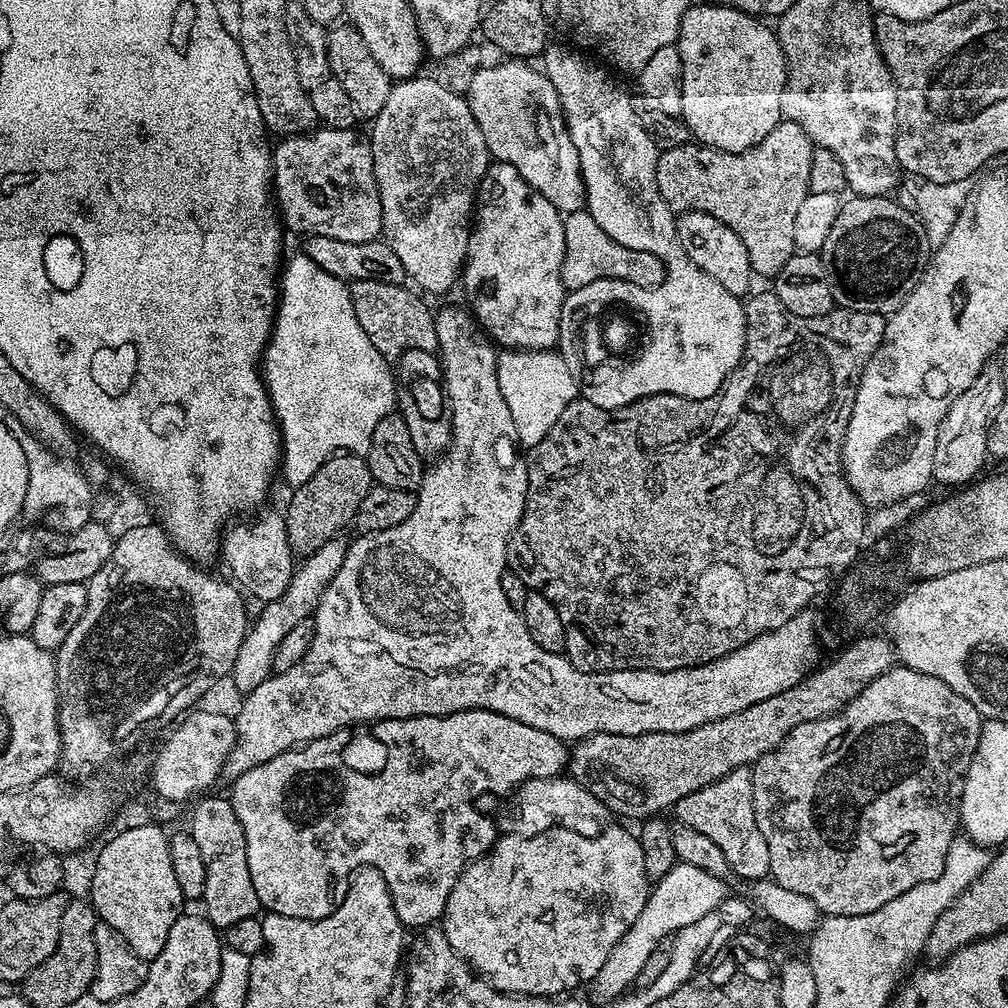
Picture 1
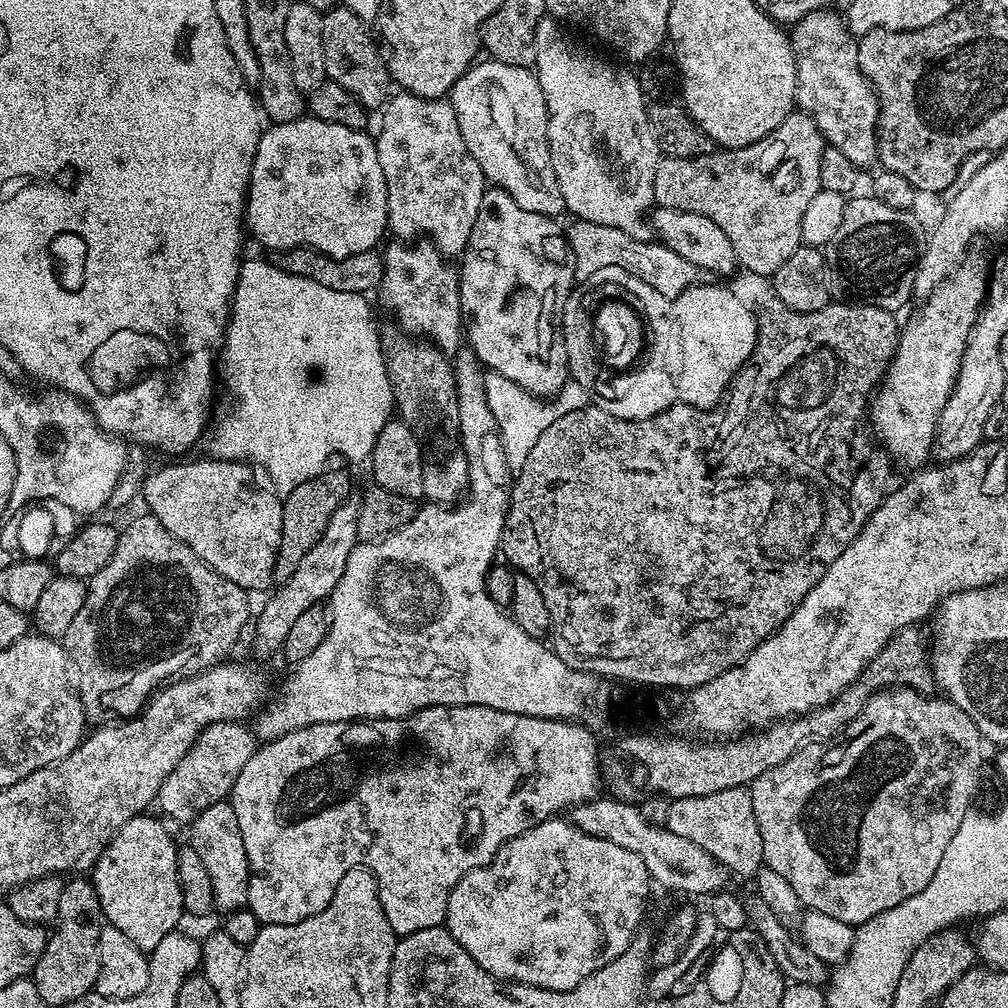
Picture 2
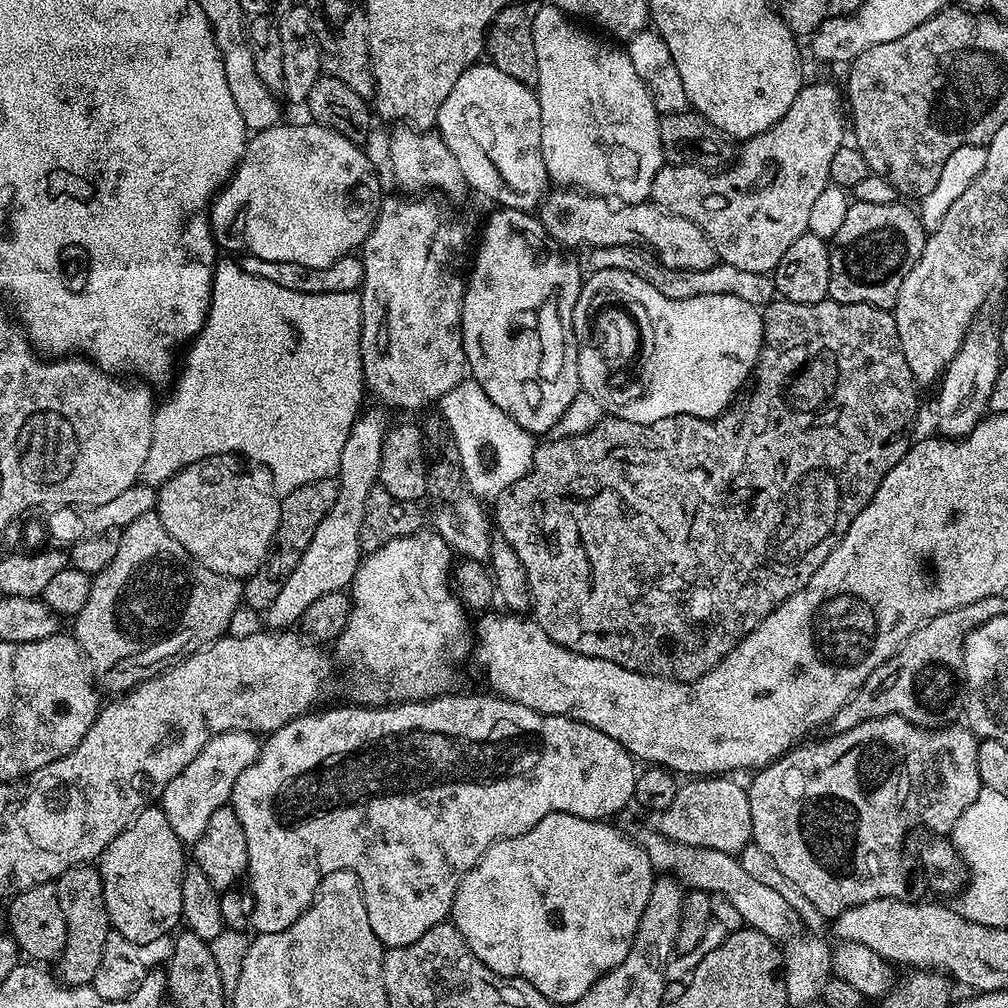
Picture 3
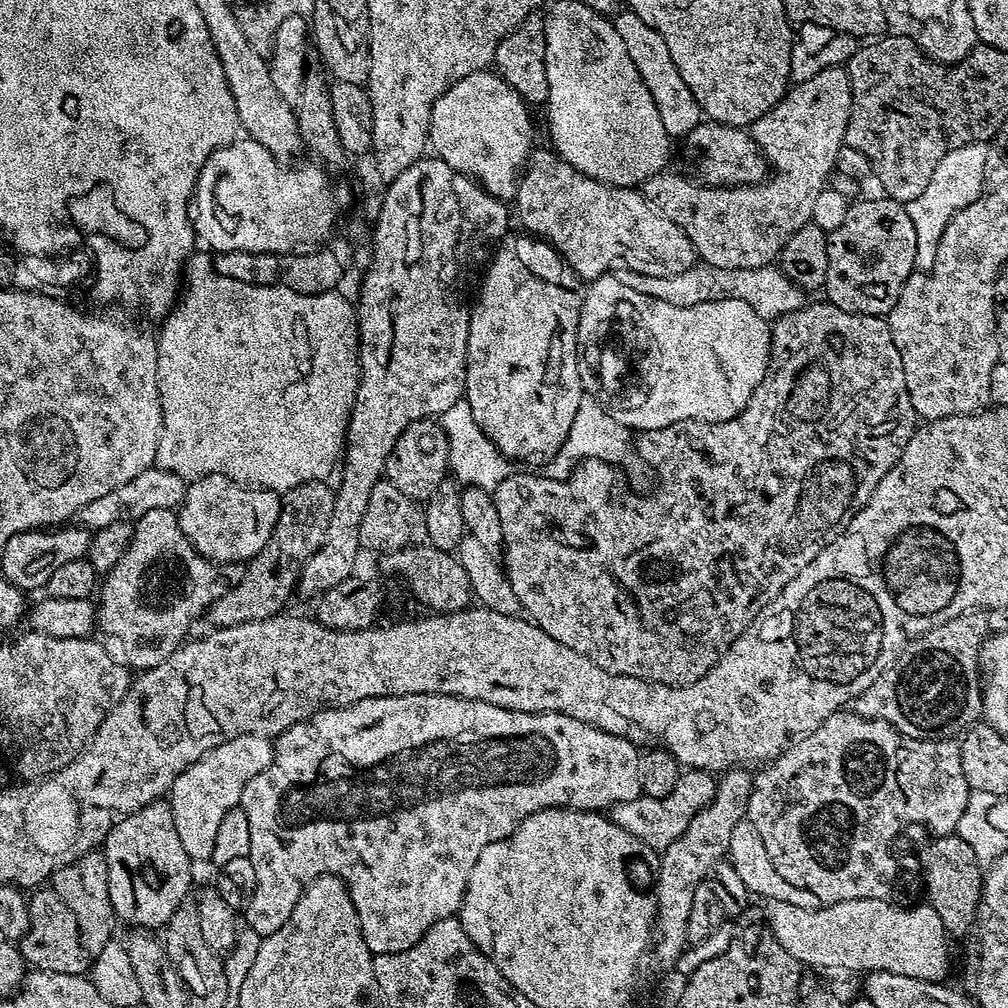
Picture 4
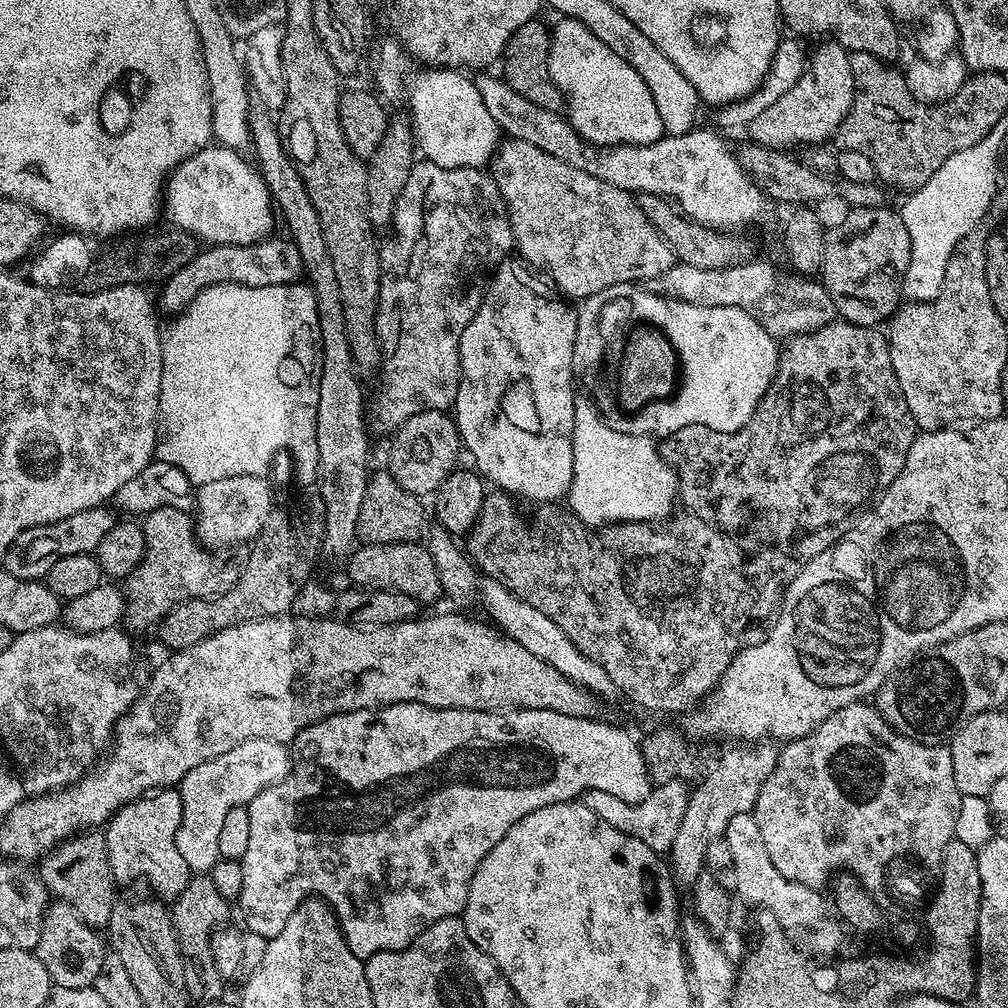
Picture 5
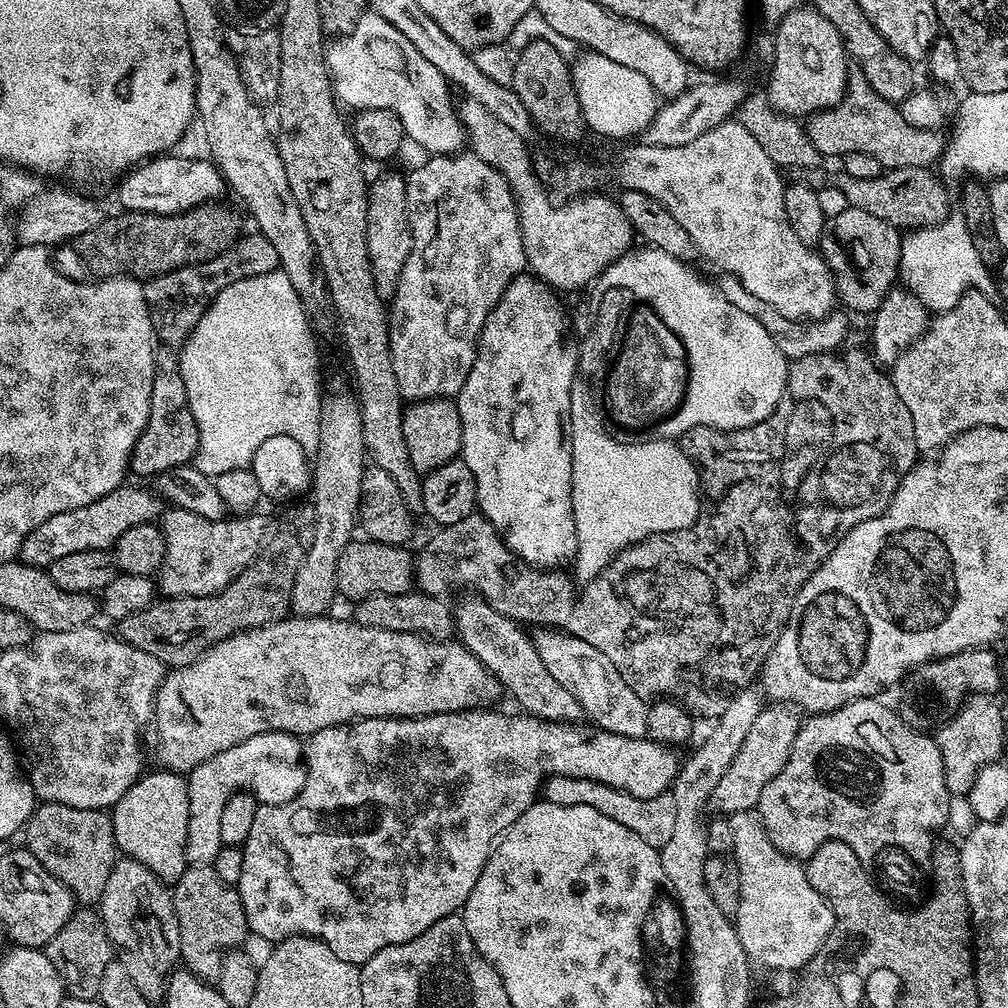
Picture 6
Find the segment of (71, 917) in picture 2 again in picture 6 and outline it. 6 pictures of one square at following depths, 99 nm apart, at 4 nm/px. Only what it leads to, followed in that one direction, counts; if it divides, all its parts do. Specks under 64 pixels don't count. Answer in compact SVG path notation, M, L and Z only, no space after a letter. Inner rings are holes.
M40 802L37 803L31 818L23 829L22 836L28 839L27 851L32 852L34 858L38 858L38 862L42 862L42 866L46 866L46 870L50 870L50 874L54 874L54 878L58 878L58 882L62 882L62 886L69 888L79 903L80 900L84 903L81 905L99 905L102 890L106 890L106 882L110 878L110 870L118 859L112 817L107 811L82 810L65 804Z

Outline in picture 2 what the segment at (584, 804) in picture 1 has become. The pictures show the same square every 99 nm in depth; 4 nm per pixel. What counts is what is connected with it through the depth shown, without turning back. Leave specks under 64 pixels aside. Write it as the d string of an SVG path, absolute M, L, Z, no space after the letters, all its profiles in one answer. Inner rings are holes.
M599 796L571 809L570 819L583 833L610 841L630 853L638 854L649 877L672 892L689 892L692 896L707 897L721 891L727 885L724 883L730 879L724 865L706 854L702 846L694 846L694 842L681 838L666 826L646 822L635 803Z

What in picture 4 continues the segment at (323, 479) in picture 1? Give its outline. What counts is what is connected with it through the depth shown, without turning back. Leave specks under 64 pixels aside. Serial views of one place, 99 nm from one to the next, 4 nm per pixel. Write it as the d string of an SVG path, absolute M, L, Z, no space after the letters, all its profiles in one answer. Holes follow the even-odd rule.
M323 480L302 482L302 486L294 486L291 490L280 496L280 513L277 524L270 534L269 541L258 555L249 560L244 569L244 577L236 585L229 587L208 608L206 620L212 623L213 629L229 628L246 622L258 622L271 616L281 615L291 598L292 592L297 591L300 575L306 562L317 552L326 538L326 526L330 526L330 514L334 514L335 491Z

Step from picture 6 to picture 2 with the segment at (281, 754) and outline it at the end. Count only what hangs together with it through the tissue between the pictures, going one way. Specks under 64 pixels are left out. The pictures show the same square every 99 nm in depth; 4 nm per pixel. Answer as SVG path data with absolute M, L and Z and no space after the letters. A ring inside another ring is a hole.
M239 721L212 723L204 728L202 734L187 752L186 758L174 766L159 788L158 806L174 820L189 823L214 802L225 799L233 788L243 766L253 756L256 749L255 733Z

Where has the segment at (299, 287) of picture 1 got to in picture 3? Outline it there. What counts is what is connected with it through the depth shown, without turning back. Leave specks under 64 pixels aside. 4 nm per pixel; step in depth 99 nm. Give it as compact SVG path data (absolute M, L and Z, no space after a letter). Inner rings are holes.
M224 259L217 263L213 271L212 301L210 302L208 317L204 323L204 328L183 353L182 363L179 365L178 375L174 380L176 389L161 404L159 401L158 407L152 413L150 450L146 453L146 462L142 462L139 483L156 490L192 463L222 456L231 457L235 454L237 457L245 456L246 459L253 460L254 463L268 468L269 474L272 475L271 491L277 497L283 498L289 496L294 490L298 490L298 486L306 486L306 482L330 480L339 473L342 448L346 446L346 440L350 438L350 430L365 407L366 381L362 368L362 354L360 353L360 335L362 334L360 293L355 291L343 292L342 294L302 294L298 290L285 290L275 282L266 282L266 278L254 278L254 274L246 274L246 270L242 270L235 259Z

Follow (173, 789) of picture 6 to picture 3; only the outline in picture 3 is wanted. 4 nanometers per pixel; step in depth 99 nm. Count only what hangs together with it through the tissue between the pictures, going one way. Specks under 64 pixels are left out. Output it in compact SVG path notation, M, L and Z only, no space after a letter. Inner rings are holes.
M160 806L144 807L130 822L130 826L117 834L98 861L111 931L122 934L122 938L130 938L130 942L138 946L152 944L162 939L167 932L177 931L176 923L179 925L182 920L182 874L186 867L184 852L185 845L180 843L178 834L174 834Z

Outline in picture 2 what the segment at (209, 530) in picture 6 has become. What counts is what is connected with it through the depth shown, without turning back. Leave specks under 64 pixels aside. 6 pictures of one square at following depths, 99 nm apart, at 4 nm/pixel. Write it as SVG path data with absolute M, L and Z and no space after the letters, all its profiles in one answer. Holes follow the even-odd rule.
M151 514L133 515L123 527L119 529L118 546L114 546L110 562L87 581L86 602L82 602L82 610L78 610L74 623L62 638L85 717L96 726L113 718L137 715L161 685L183 672L204 672L215 664L225 663L244 627L250 624L249 593L204 564L158 518Z

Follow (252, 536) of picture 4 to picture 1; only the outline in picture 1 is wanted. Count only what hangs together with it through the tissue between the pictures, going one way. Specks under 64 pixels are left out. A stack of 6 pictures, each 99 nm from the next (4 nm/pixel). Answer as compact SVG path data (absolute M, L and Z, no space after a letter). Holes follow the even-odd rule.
M279 513L264 514L230 528L221 537L220 556L234 576L235 583L246 592L248 590L261 603L280 598L286 592L296 565L283 517Z

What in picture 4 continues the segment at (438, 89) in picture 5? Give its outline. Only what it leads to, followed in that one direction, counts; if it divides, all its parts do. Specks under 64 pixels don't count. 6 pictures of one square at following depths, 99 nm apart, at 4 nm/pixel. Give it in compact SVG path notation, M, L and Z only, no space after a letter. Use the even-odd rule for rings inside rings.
M495 71L462 78L434 102L428 127L431 151L455 172L471 176L489 194L505 202L516 199L516 185L529 152L533 151L529 105Z

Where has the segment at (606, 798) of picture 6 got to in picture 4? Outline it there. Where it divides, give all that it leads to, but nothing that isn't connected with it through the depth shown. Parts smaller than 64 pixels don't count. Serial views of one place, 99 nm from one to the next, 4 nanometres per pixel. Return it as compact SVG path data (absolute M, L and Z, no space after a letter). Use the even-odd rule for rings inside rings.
M684 770L678 778L678 786L674 786L674 790L666 794L666 798L650 798L641 794L630 802L614 805L610 810L610 818L615 824L622 826L622 830L634 834L634 838L646 842L646 846L662 850L684 833L686 826L690 826L694 813L711 802L717 783L717 777L711 772Z

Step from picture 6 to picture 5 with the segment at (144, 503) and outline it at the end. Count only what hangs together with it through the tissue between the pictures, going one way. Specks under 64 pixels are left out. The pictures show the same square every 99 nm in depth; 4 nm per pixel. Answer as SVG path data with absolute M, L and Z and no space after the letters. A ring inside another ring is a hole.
M101 506L90 510L78 510L78 514L70 514L70 518L50 522L42 526L34 526L30 530L22 530L14 542L10 542L10 550L6 550L6 558L2 561L3 571L14 574L19 580L43 581L48 575L50 566L66 558L66 554L95 553L98 542L118 522L118 516L111 507Z

